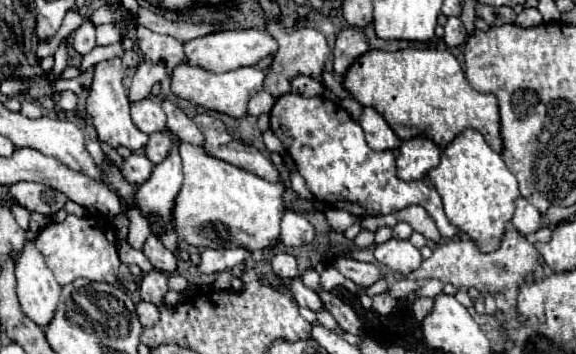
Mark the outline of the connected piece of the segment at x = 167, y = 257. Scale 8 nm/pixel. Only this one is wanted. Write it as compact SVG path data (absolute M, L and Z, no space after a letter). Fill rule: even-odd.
M150 235L146 239L146 245L144 245L144 255L150 259L150 263L154 265L154 269L158 271L164 271L164 273L172 273L176 271L176 257L172 251L168 251L156 235Z

